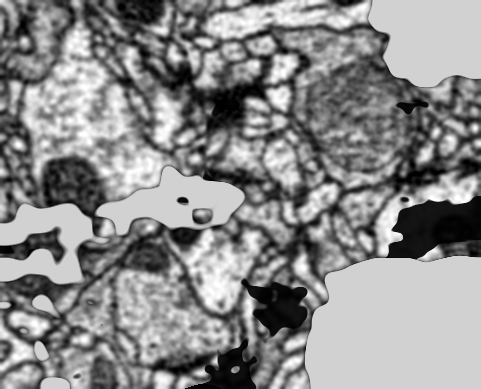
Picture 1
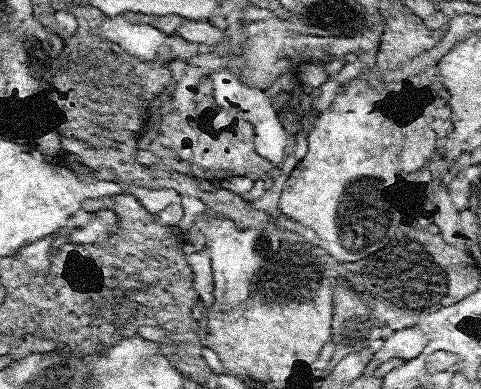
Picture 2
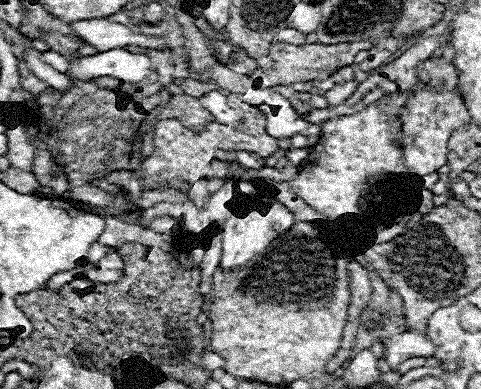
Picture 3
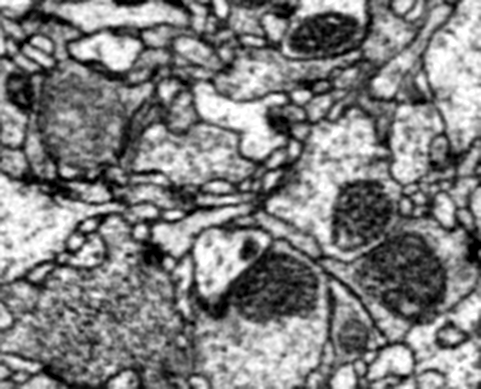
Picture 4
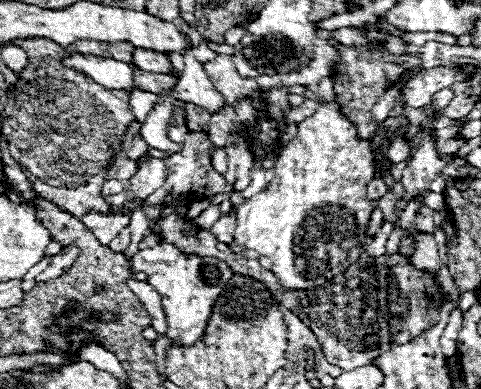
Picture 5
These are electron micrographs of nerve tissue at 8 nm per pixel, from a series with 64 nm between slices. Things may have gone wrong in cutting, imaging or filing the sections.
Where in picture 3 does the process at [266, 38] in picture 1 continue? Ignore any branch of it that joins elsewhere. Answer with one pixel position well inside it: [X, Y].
[224, 76]

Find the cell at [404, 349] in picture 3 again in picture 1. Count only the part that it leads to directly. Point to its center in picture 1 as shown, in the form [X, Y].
[33, 328]

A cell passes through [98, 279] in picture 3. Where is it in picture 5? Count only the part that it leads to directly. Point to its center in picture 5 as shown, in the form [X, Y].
[60, 263]

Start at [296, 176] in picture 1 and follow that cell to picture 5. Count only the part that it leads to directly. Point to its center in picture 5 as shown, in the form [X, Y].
[149, 178]

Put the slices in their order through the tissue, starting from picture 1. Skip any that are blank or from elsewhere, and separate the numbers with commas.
1, 5, 2, 4, 3

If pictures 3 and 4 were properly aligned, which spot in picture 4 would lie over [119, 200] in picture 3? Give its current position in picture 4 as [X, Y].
[104, 190]

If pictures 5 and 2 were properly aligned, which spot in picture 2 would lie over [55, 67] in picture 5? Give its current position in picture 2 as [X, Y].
[100, 37]

